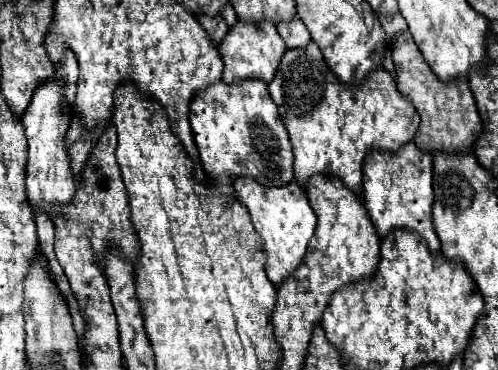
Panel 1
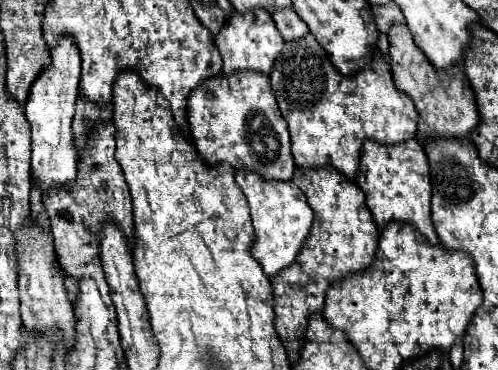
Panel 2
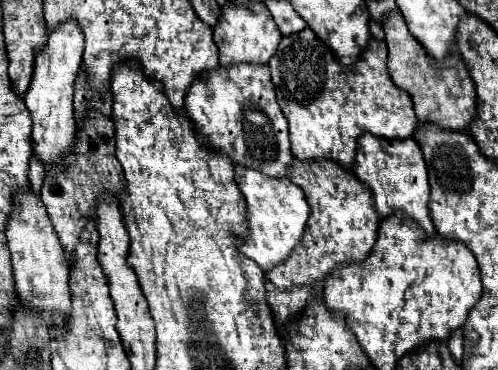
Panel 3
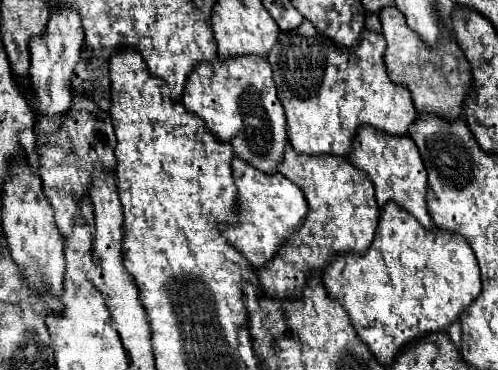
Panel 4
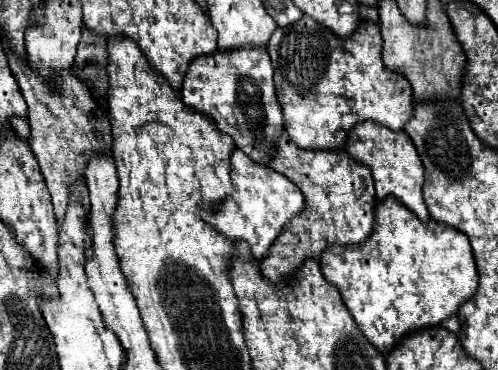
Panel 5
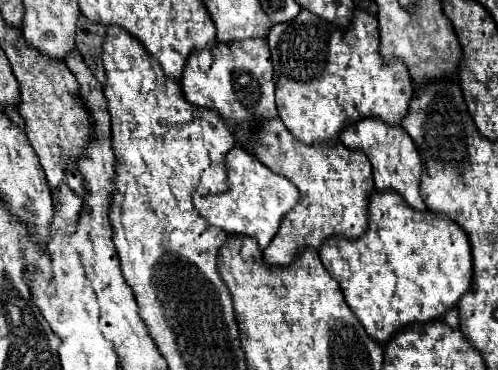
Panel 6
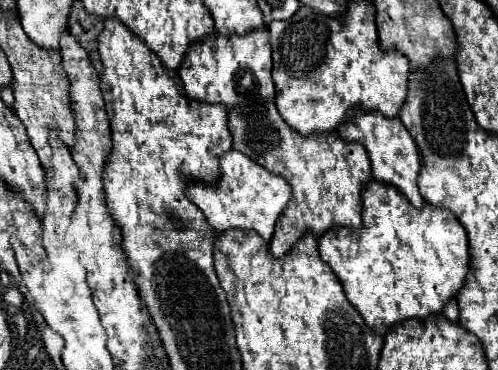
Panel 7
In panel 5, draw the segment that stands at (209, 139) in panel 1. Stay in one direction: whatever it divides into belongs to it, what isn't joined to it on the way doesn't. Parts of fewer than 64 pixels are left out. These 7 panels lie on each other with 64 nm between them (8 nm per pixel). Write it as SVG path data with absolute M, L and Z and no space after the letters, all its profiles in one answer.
M266 46L216 50L208 56L198 56L192 60L182 82L184 104L210 116L224 134L232 136L242 152L262 164L268 162L274 142L284 130L282 110L274 92L272 64Z

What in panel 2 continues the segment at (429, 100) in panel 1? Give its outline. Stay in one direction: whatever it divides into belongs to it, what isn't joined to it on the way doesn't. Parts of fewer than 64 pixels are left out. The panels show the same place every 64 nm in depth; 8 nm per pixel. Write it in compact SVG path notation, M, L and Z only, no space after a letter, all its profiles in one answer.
M392 24L388 30L390 40L390 68L394 76L394 84L398 90L406 92L416 106L418 112L418 140L422 138L434 138L434 136L456 136L466 138L468 132L472 132L478 122L478 110L474 100L474 90L464 74L464 66L450 66L444 70L434 68L424 52L414 44L410 30L406 24Z

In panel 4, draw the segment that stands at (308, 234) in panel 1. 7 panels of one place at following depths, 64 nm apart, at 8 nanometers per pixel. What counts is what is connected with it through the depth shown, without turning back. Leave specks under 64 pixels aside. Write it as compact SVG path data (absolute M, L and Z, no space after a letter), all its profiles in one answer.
M232 158L232 176L234 184L238 188L238 202L236 202L236 212L238 212L238 222L236 224L222 224L220 232L226 236L226 240L244 254L244 258L254 266L260 268L272 256L278 252L280 244L288 240L292 230L300 226L306 218L308 206L302 190L290 182L282 174L266 174L246 160Z

